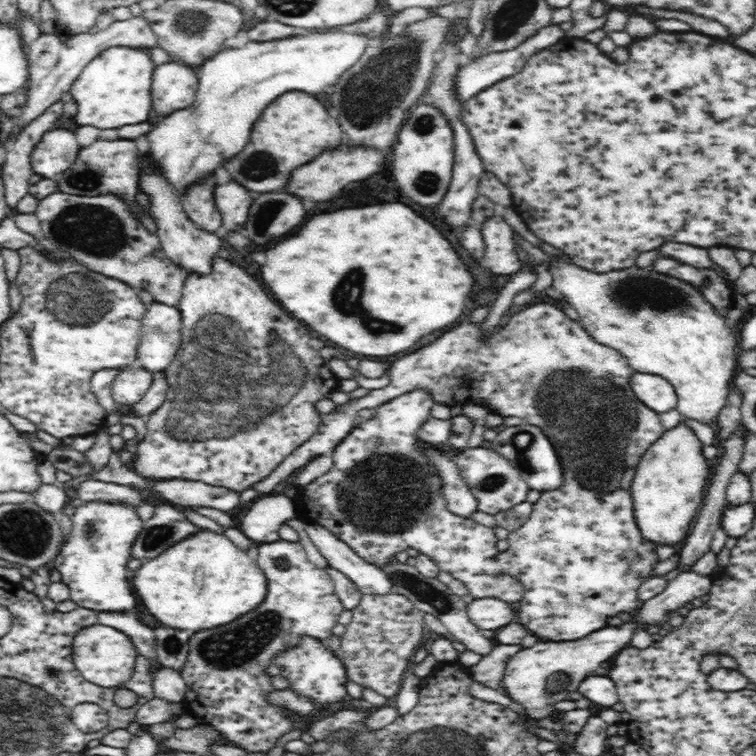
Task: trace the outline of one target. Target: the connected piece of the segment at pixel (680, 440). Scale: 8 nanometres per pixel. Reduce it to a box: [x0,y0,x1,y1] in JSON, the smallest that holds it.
[631,421,712,546]

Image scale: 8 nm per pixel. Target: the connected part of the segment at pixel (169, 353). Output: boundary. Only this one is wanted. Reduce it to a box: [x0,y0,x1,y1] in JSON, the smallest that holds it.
[137,302,181,371]

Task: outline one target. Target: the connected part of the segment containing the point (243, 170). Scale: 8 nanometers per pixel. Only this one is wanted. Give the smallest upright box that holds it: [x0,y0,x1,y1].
[223,92,342,192]

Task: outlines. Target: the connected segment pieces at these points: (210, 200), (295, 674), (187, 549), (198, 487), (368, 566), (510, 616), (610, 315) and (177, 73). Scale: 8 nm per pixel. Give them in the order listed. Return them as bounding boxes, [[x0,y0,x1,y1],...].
[[181,173,222,233],[274,636,348,706],[132,529,267,632],[147,478,241,512],[302,522,392,595],[466,598,516,630],[511,262,738,426],[152,62,198,116]]

